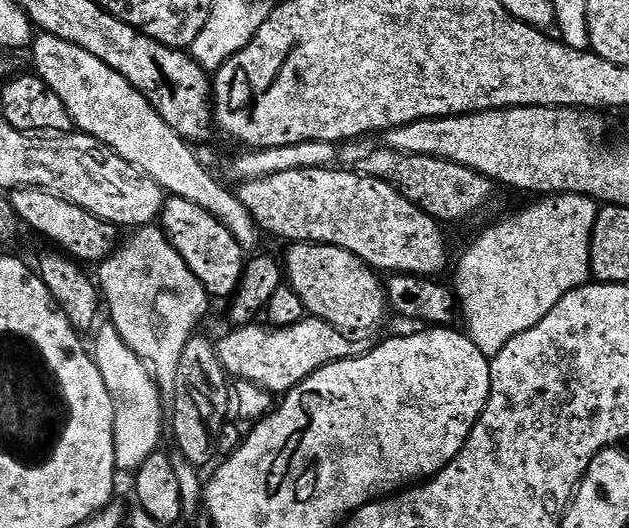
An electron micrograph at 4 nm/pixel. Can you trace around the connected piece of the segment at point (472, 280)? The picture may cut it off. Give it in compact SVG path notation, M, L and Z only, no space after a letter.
M556 194L543 197L535 206L519 212L515 218L500 226L490 226L470 246L470 251L458 262L458 271L454 274L452 289L457 295L460 314L466 317L465 333L484 352L486 358L492 359L520 332L528 332L568 292L577 286L587 285L591 281L590 241L594 225L598 219L599 203L585 194Z

